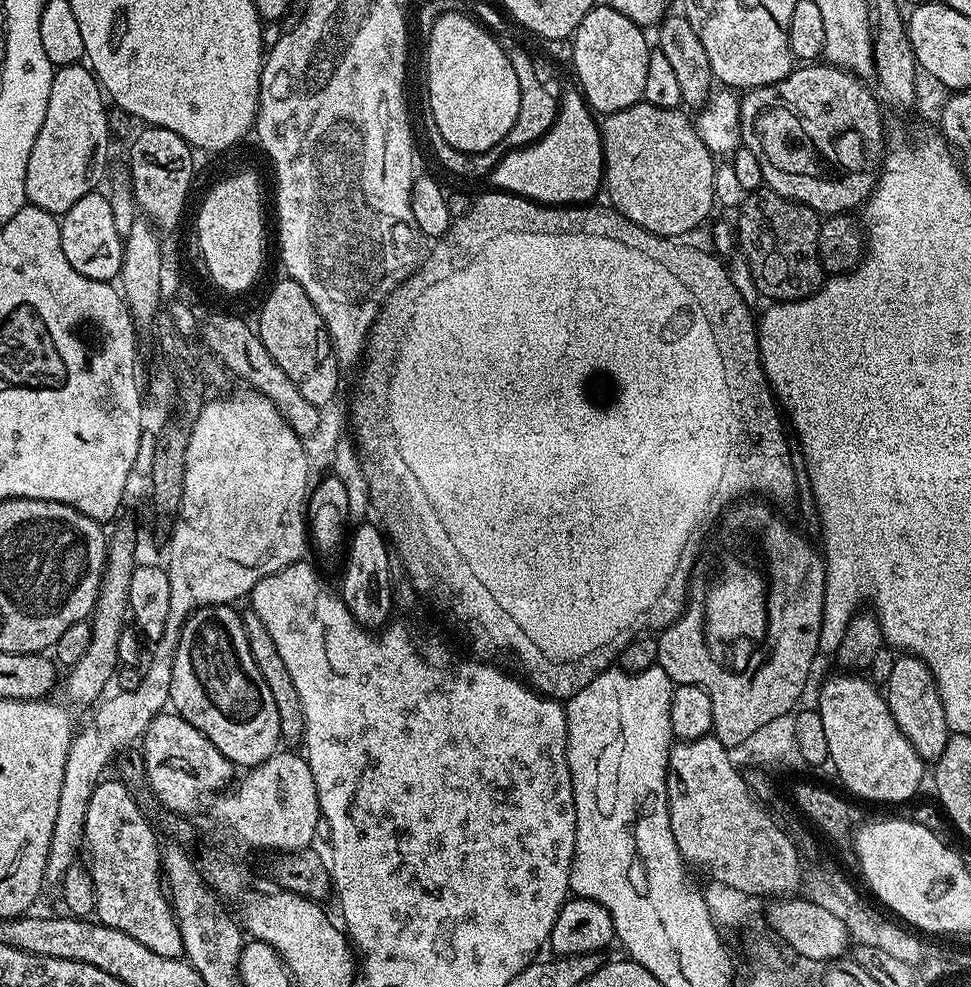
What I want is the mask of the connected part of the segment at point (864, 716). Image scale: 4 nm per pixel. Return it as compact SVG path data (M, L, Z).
M840 674L844 676L832 676L820 688L820 704L818 703L818 711L822 718L822 726L826 730L826 742L830 745L830 754L828 755L830 761L830 768L836 771L836 776L853 792L856 796L861 796L864 800L877 800L880 804L900 804L903 800L908 800L920 788L920 783L924 780L924 769L926 763L923 758L918 756L917 750L907 740L907 736L902 734L902 730L895 724L894 718L888 709L885 700L885 693L867 675L864 674Z

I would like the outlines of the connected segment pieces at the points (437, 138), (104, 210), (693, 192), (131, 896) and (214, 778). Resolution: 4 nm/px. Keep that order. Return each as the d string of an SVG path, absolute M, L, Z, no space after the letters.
M524 48L507 49L510 58L510 66L514 66L514 74L518 78L518 94L520 101L518 102L518 118L514 118L514 126L510 126L510 130L506 134L506 138L501 144L495 144L490 150L485 152L457 152L454 146L450 146L450 142L446 142L446 138L442 138L442 134L438 134L435 126L428 128L428 144L432 147L434 155L440 159L440 164L448 172L453 172L456 176L484 176L487 177L493 168L498 166L498 162L504 157L506 152L512 152L515 148L524 148L528 144L532 144L536 140L547 134L550 126L556 121L556 113L558 111L557 93L552 93L546 85L540 81L540 76L536 73L536 64L532 61L532 56Z
M97 190L78 198L78 202L74 202L74 206L70 206L70 210L63 213L60 233L66 262L70 262L70 266L74 266L78 274L109 282L119 277L124 241L114 226L113 211L103 191Z
M643 102L626 110L607 113L599 121L600 144L604 147L603 187L608 188L607 203L622 213L630 222L642 226L656 236L684 238L712 212L717 203L715 170L717 161L712 151L702 142L693 117L683 107L659 108Z
M104 778L90 795L86 811L83 851L88 852L86 867L92 875L92 895L96 897L95 919L106 927L113 927L128 934L143 946L164 958L184 956L182 934L172 912L172 901L166 895L166 885L162 879L160 866L161 841L151 819L135 804L130 790L117 778Z
M161 712L153 719L151 724L148 726L147 730L145 731L142 741L140 744L140 749L142 751L142 755L144 756L145 768L146 768L146 778L147 778L147 785L149 786L150 790L154 793L155 798L157 801L167 810L172 810L179 814L186 814L189 813L188 810L195 804L196 801L199 800L200 796L204 794L211 794L223 791L232 781L235 775L235 767L230 761L225 758L225 755L222 754L220 750L197 727L191 726L190 722L186 722L184 718L180 715L176 714L175 712Z

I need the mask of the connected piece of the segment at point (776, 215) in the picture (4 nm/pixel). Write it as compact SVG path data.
M757 190L745 195L738 214L736 232L740 235L739 251L749 262L761 297L772 302L805 300L820 288L826 279L818 254L821 213L777 192Z

